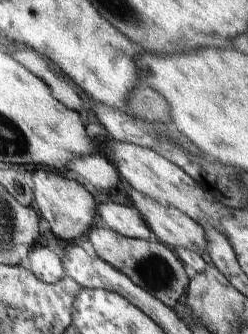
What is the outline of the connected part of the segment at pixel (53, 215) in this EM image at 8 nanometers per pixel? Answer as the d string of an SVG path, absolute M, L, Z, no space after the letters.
M38 169L32 175L35 185L35 205L39 213L48 221L51 231L64 241L64 244L88 235L94 229L96 215L99 215L99 204L92 193L80 185L72 174L62 173L57 170L46 171Z

